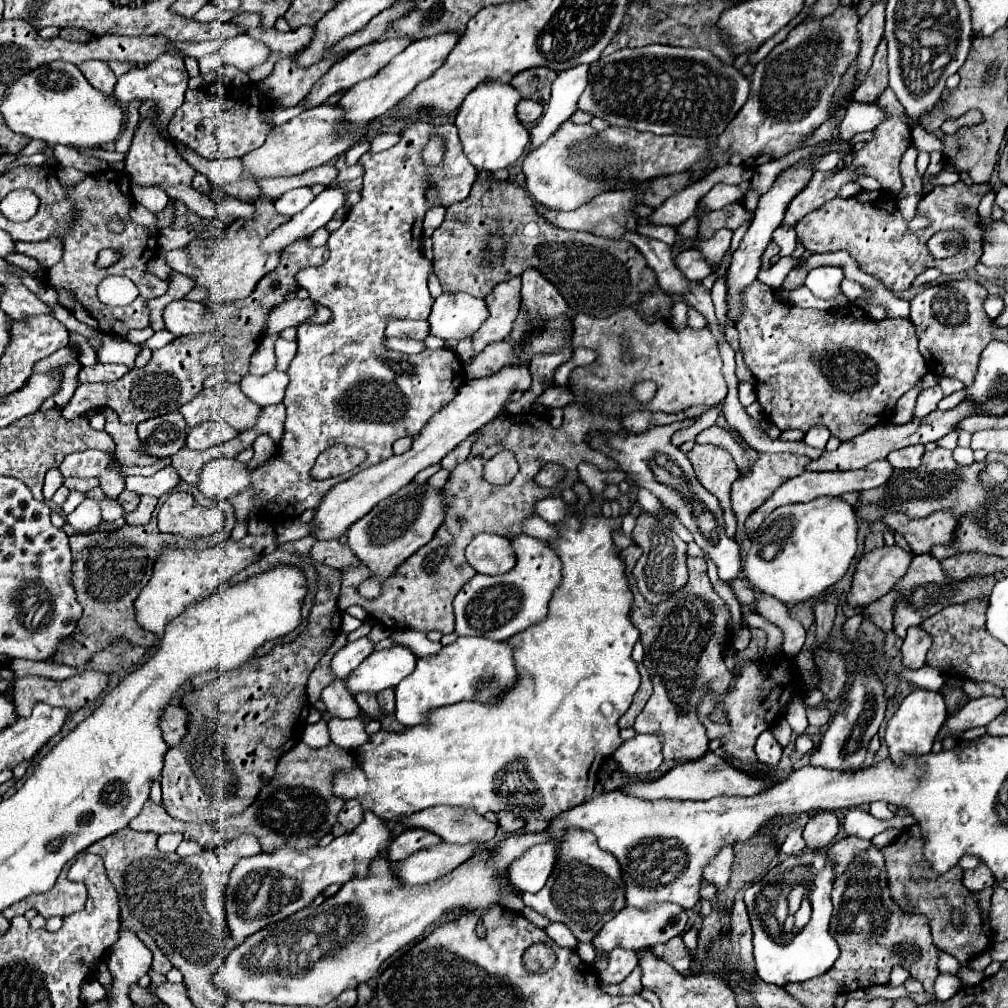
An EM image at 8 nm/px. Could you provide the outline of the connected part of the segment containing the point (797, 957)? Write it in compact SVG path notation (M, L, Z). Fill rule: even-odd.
M814 850L814 852L798 854L798 856L788 856L784 862L774 866L760 882L752 884L744 892L744 902L748 906L748 916L750 916L752 934L754 934L754 968L758 978L762 978L768 984L786 986L790 982L804 982L814 976L820 976L822 972L834 966L834 962L838 960L840 948L830 934L832 882L834 882L834 860L826 860L824 850ZM796 872L800 872L802 878L810 878L812 918L804 926L804 930L794 934L792 940L786 940L786 934L780 934L778 918L772 914L772 904L780 896L782 880L794 880Z

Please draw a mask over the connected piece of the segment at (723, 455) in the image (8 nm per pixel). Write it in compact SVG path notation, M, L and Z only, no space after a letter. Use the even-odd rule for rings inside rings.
M696 444L688 452L688 458L696 470L698 482L718 498L722 506L726 535L734 538L736 516L730 506L730 488L732 482L740 476L734 458L728 450L714 444Z

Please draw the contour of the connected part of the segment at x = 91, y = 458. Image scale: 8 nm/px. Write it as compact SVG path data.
M86 450L86 452L74 452L64 458L60 464L60 472L64 478L76 476L76 478L96 478L100 480L100 488L110 496L118 498L120 492L126 488L124 474L118 470L122 462L102 450Z

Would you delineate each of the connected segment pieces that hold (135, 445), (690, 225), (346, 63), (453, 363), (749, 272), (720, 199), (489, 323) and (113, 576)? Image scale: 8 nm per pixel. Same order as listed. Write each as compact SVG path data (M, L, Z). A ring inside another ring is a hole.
M100 408L100 412L106 416L106 432L116 442L116 456L126 466L150 466L158 462L158 458L142 454L140 452L140 440L136 434L136 424L122 424L118 420L118 414L112 408Z
M698 212L692 218L688 218L682 226L678 226L678 232L684 238L696 238L698 236Z
M394 38L394 40L384 40L384 42L372 42L368 46L362 46L354 52L350 52L346 58L342 58L338 64L334 64L314 86L312 90L308 92L308 96L304 98L306 106L312 108L312 106L322 106L326 104L326 100L336 94L336 92L342 92L342 90L348 90L352 88L354 84L370 78L370 76L376 76L380 72L380 68L384 68L396 54L400 54L412 40L410 38Z
M406 122L406 124L408 124L408 126L406 126L404 132L400 134L400 142L398 142L396 146L392 146L392 148L388 148L388 150L384 150L384 152L378 152L378 154L368 152L368 154L364 154L364 156L360 158L360 164L362 164L364 170L366 170L366 174L364 174L364 186L362 186L362 200L360 200L356 206L350 208L350 212L348 212L344 224L342 224L336 232L330 234L330 238L328 238L328 248L330 248L330 258L328 258L328 262L326 262L324 266L318 266L318 268L306 268L304 272L298 272L298 274L294 276L294 280L296 280L298 286L305 288L309 292L310 298L314 299L314 302L320 303L331 310L332 318L330 318L330 322L320 324L320 326L318 326L318 324L300 324L300 326L298 326L298 336L296 336L298 352L296 352L294 360L290 362L290 366L288 366L288 370L286 370L286 374L290 376L290 384L288 384L288 390L286 390L286 396L284 396L284 406L286 406L284 434L282 434L282 440L280 440L278 446L276 446L276 454L274 454L262 468L252 470L252 476L250 476L252 486L250 486L250 490L246 490L246 492L242 492L242 494L230 498L230 504L232 504L234 510L236 510L236 520L246 522L246 520L250 518L250 512L252 512L254 508L260 508L262 504L277 504L277 511L288 511L288 518L290 518L290 516L296 518L296 516L300 516L304 510L314 510L314 508L320 504L320 500L324 498L324 494L326 494L334 484L338 484L338 482L342 482L342 480L346 480L346 478L350 478L350 476L356 474L356 470L352 470L352 472L348 472L348 474L344 474L344 476L334 476L334 478L326 478L326 480L314 480L314 478L310 476L310 470L312 470L312 466L314 466L318 454L320 454L324 448L334 446L334 444L344 444L344 446L362 448L368 456L366 456L366 460L362 462L362 466L358 466L358 470L366 470L366 468L370 468L370 466L374 466L374 464L380 464L382 460L386 460L386 458L392 456L392 444L394 444L398 438L418 434L418 432L422 430L422 426L432 418L432 414L436 414L440 408L444 408L444 406L456 396L458 388L464 384L464 374L462 374L464 368L462 368L458 356L456 356L452 350L422 350L420 354L408 356L408 354L400 354L400 352L388 350L384 345L384 331L388 318L426 320L426 318L430 316L430 310L432 310L434 298L432 298L430 292L428 292L428 274L430 274L430 270L432 270L432 264L430 264L430 260L428 260L428 258L422 254L422 250L420 250L420 246L422 246L422 220L424 220L424 214L426 214L426 212L430 210L430 206L432 206L432 204L428 202L430 190L436 190L434 196L436 196L438 204L450 206L450 204L454 204L454 202L466 200L466 196L470 194L470 188L472 188L474 180L476 180L476 174L478 174L478 170L466 160L466 154L462 152L462 144L460 144L460 140L458 140L458 130L456 130L454 124L430 124L430 122ZM430 136L438 136L438 138L444 140L444 162L442 162L442 166L430 168L430 166L426 166L426 164L422 162L422 148L426 146L426 140L428 140ZM388 360L392 360L392 362L410 362L410 364L412 364L412 372L410 372L410 374L406 374L406 372L394 372L394 370L388 366Z
M836 128L830 140L818 142L818 144L816 144L816 148L818 148L816 152L812 152L812 154L800 158L798 162L794 162L792 166L784 168L784 170L780 172L780 176L774 180L772 188L770 188L766 194L760 196L758 208L756 208L756 212L754 212L754 220L752 220L748 232L744 234L744 238L742 238L742 242L740 242L740 246L738 246L738 250L734 252L732 264L730 264L730 268L728 268L728 304L730 304L730 318L732 318L734 322L738 320L738 314L742 312L742 304L740 304L742 292L756 280L756 274L760 272L760 258L762 258L762 254L764 254L764 250L766 250L766 246L768 246L768 242L772 240L772 232L782 224L782 218L784 218L784 214L786 214L786 208L788 208L790 200L792 200L798 192L802 192L802 188L806 188L806 184L810 182L810 178L812 178L812 174L814 174L812 162L818 160L818 158L822 158L824 154L828 154L828 152L830 152L830 146L834 146L834 144L838 144L838 142L840 142L840 136L838 136L838 128Z
M716 184L708 194L704 194L698 202L698 206L704 212L712 212L712 210L720 210L732 202L736 202L742 196L740 186L730 186L730 184Z
M520 278L506 280L498 284L488 296L486 304L490 310L490 318L482 324L482 328L472 338L472 358L482 352L482 348L496 340L506 340L512 332L512 324L518 316L520 308Z
M164 494L158 499L158 504L152 514L152 522L146 526L122 526L118 530L94 530L88 534L70 536L72 548L72 586L76 590L76 598L84 608L84 614L78 622L78 630L66 644L60 644L54 662L66 666L82 666L92 654L108 646L116 636L126 636L130 642L140 644L144 648L154 646L154 634L138 628L134 616L134 600L140 590L148 584L152 576L154 562L162 556L166 548L176 548L178 540L162 534L158 530L157 515L170 494Z

